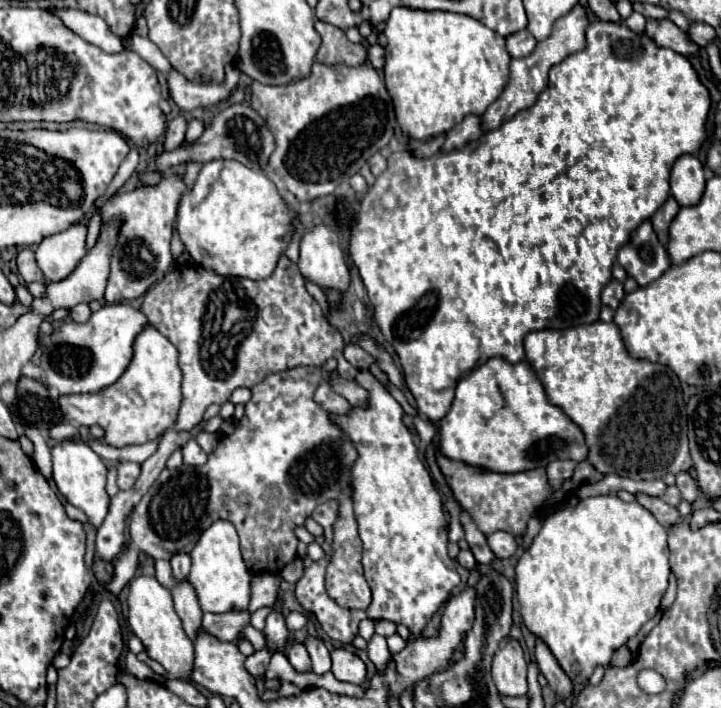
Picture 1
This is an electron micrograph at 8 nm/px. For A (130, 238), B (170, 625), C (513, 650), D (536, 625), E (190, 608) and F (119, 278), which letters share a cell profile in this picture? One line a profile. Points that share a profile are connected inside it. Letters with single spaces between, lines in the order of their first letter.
A F
B
C
D
E

